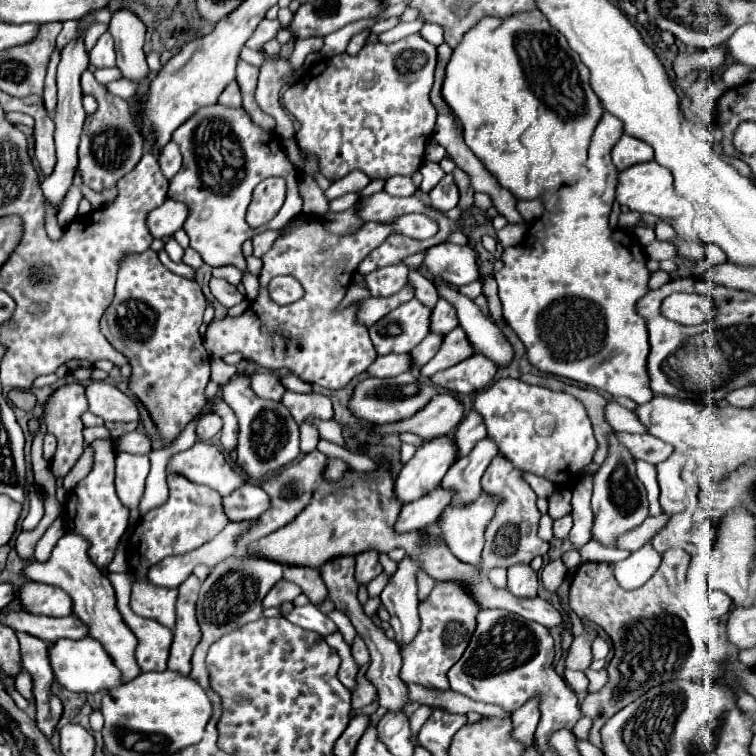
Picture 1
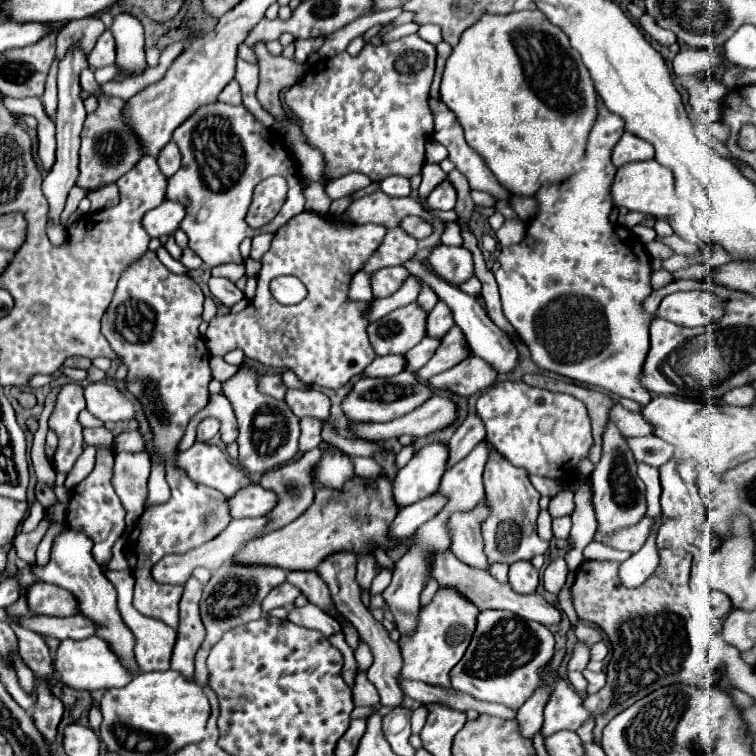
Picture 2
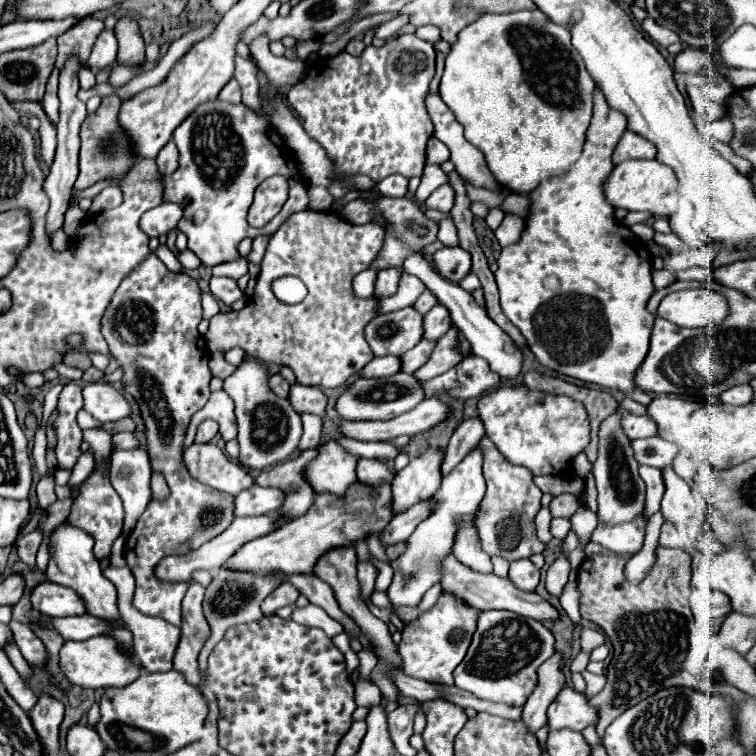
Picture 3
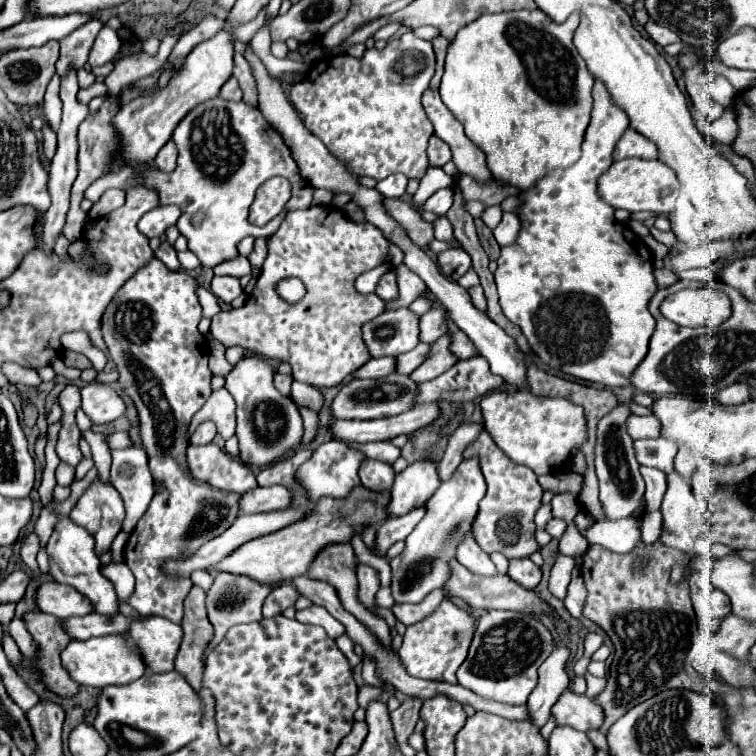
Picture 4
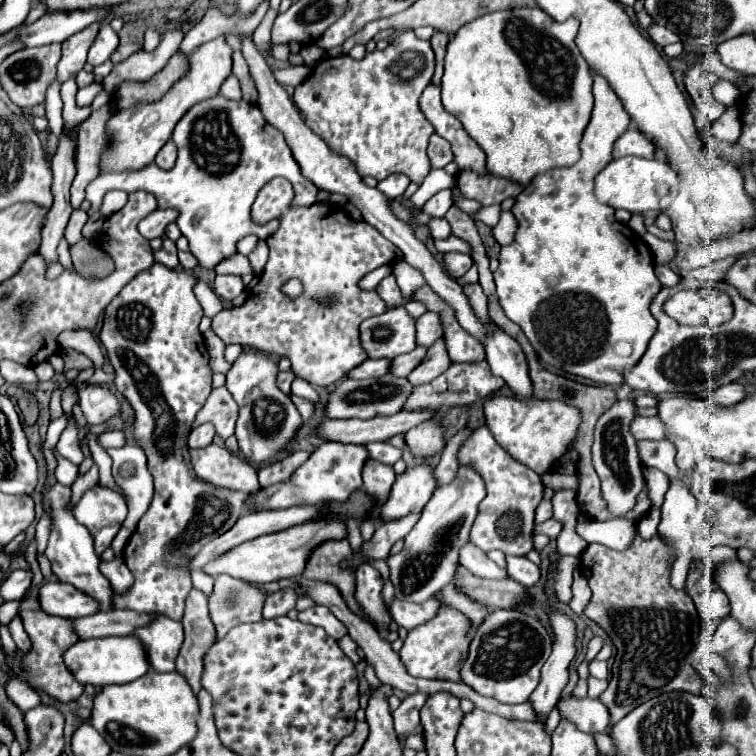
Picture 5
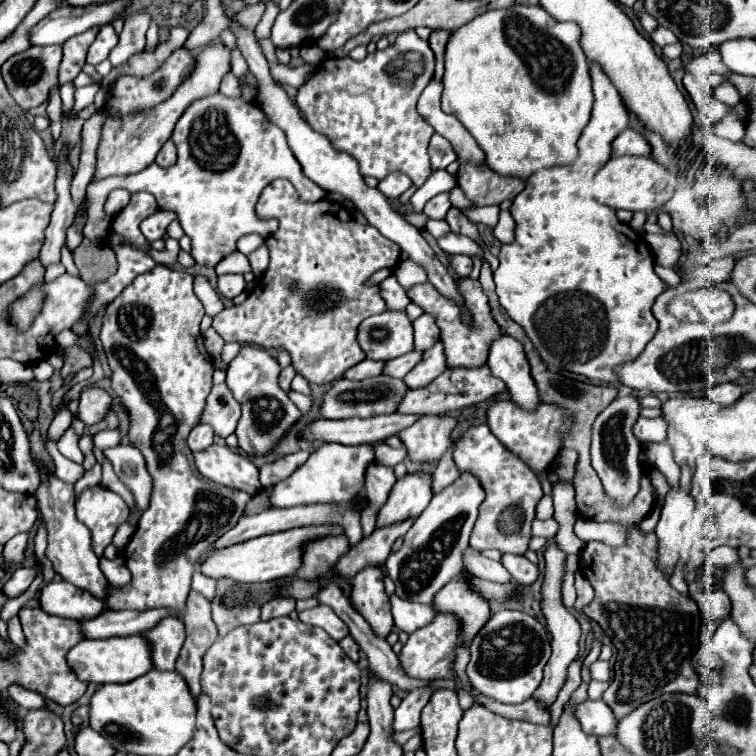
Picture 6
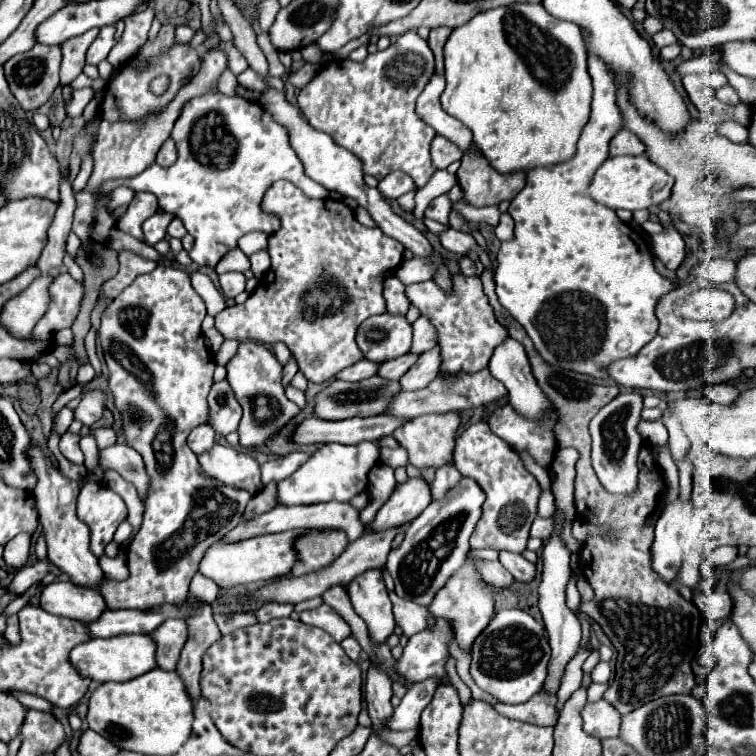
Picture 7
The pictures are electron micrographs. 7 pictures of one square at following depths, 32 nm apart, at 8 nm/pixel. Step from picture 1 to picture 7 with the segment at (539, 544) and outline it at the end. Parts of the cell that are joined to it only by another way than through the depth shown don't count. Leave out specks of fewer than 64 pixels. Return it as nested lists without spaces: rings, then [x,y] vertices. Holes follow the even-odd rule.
[[[480,422],[466,428],[466,432],[456,440],[456,468],[462,472],[462,476],[476,480],[486,494],[482,518],[476,524],[470,546],[508,550],[518,554],[524,552],[530,526],[538,516],[536,504],[540,486],[536,478],[524,468],[520,456],[508,444],[504,444],[504,440],[498,438],[486,422]]]

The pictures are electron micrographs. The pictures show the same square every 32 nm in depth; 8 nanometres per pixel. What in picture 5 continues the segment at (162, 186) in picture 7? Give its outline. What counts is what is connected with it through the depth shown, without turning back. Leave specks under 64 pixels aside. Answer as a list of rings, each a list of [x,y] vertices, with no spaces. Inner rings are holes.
[[[224,96],[194,104],[176,124],[172,134],[178,146],[178,160],[172,170],[160,170],[150,164],[140,172],[108,174],[98,176],[86,188],[86,200],[90,202],[88,220],[82,229],[83,238],[90,238],[96,246],[96,235],[106,219],[100,213],[100,206],[106,192],[120,188],[126,192],[146,190],[156,196],[160,208],[174,208],[180,212],[178,226],[190,242],[190,252],[204,268],[214,268],[218,260],[224,260],[236,252],[236,242],[248,234],[272,236],[278,228],[278,220],[256,224],[252,220],[252,204],[260,188],[276,176],[284,176],[296,188],[294,202],[300,206],[314,204],[318,200],[318,188],[302,176],[298,162],[294,160],[284,134],[268,124],[256,104],[243,99],[229,100]]]

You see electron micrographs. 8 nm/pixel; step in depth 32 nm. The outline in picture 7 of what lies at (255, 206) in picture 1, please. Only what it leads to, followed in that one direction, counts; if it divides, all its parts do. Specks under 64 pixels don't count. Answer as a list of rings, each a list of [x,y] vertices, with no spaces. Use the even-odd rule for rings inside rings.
[[[278,180],[276,184],[272,184],[272,188],[268,188],[262,208],[264,212],[274,212],[282,218],[282,228],[270,236],[268,252],[272,258],[272,266],[266,272],[266,278],[260,280],[258,288],[244,304],[224,308],[216,316],[216,328],[224,338],[254,340],[266,346],[282,340],[296,356],[300,372],[304,372],[310,382],[322,384],[334,380],[336,372],[364,358],[360,348],[356,348],[356,330],[368,316],[386,312],[386,302],[382,296],[384,274],[400,266],[404,246],[386,236],[380,228],[362,226],[356,220],[354,210],[348,208],[342,200],[310,200],[288,180]],[[328,280],[346,290],[328,290]]]

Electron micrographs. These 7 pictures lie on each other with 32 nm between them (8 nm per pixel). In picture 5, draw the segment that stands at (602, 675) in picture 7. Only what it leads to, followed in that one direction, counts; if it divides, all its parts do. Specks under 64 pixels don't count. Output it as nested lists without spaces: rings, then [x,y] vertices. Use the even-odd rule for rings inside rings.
[[[593,660],[588,665],[591,676],[598,679],[608,679],[610,675],[608,663],[606,661]]]

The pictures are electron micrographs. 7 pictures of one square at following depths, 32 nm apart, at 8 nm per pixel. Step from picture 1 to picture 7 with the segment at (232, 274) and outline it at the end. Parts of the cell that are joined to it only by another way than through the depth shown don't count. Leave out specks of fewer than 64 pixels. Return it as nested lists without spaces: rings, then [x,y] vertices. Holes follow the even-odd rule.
[[[232,248],[216,266],[216,272],[218,274],[224,274],[224,272],[246,272],[250,270],[250,260],[248,256],[240,250],[240,248]]]

